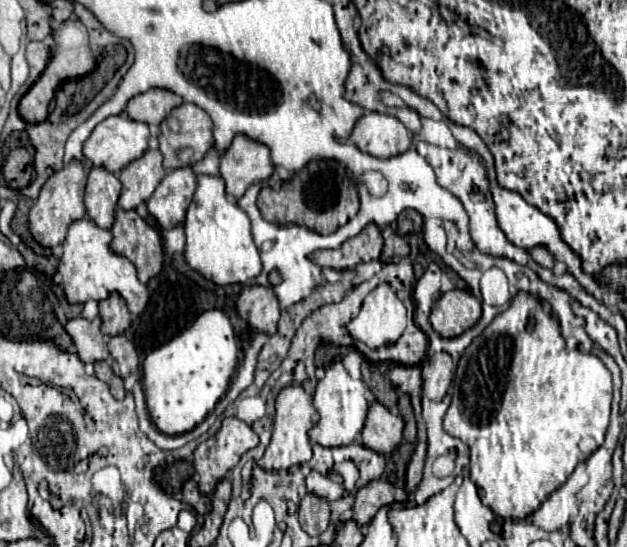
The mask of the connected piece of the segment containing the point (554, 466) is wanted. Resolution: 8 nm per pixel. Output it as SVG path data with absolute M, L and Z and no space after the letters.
M519 291L513 299L511 299L511 305L501 311L485 329L479 337L475 337L471 341L471 345L463 351L459 363L457 363L457 371L455 371L455 381L453 381L453 399L451 399L451 405L445 413L445 419L443 419L443 429L453 435L453 437L459 437L463 439L469 449L471 449L471 481L477 485L479 489L479 497L481 501L493 509L493 513L497 513L499 517L503 519L525 519L527 515L531 515L555 489L559 489L567 477L573 473L575 465L577 465L577 459L583 461L587 459L587 455L581 451L579 443L587 437L591 437L595 441L595 445L599 447L605 439L605 431L607 431L607 425L609 425L609 411L611 411L611 373L609 369L603 365L603 361L593 355L593 353L583 353L579 349L567 349L565 345L565 339L561 337L561 331L559 331L559 323L557 319L543 311L543 305L541 301L531 295L531 293L525 293L525 291Z

